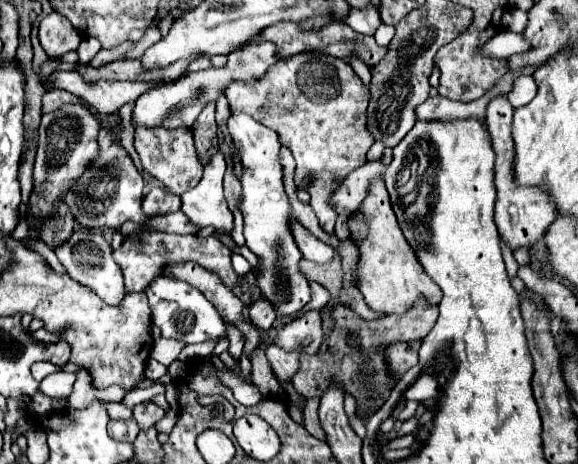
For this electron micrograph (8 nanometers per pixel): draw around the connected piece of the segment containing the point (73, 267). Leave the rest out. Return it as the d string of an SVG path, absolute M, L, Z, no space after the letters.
M101 234L93 236L93 244L89 244L89 242L87 244L83 244L83 242L81 244L63 242L63 244L55 246L55 254L57 254L59 262L65 266L65 270L69 272L69 276L73 276L73 280L77 280L85 286L91 286L97 292L97 296L101 296L101 300L105 300L107 304L119 304L121 296L125 296L121 268L113 260L111 244Z

